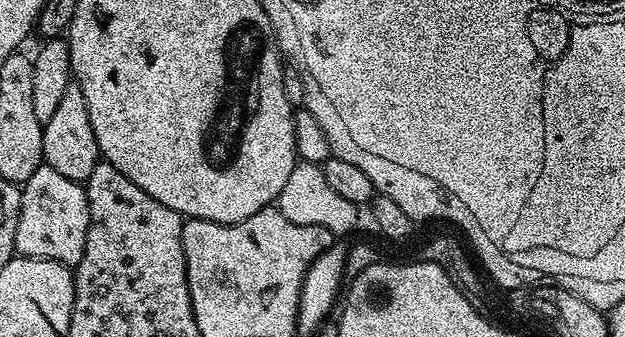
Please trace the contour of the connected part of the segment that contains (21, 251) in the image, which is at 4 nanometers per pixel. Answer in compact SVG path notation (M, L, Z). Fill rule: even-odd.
M41 164L22 184L20 215L16 233L16 254L26 258L41 258L61 262L75 268L86 252L86 232L90 228L88 192L81 183L66 180L62 172L54 172L47 164Z

